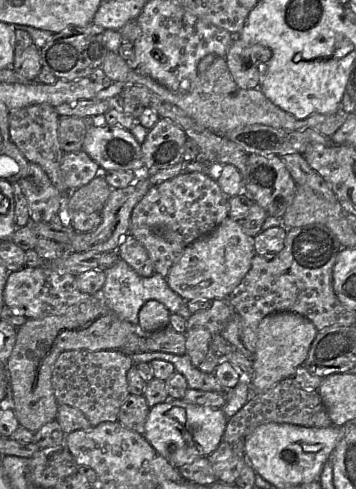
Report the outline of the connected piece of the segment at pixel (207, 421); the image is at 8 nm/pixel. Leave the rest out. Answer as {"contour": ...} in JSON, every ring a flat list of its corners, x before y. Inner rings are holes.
{"contour":[[168,399,150,408,143,437,173,467,191,464,208,457,220,445,228,418,222,409,187,403,183,399]]}

